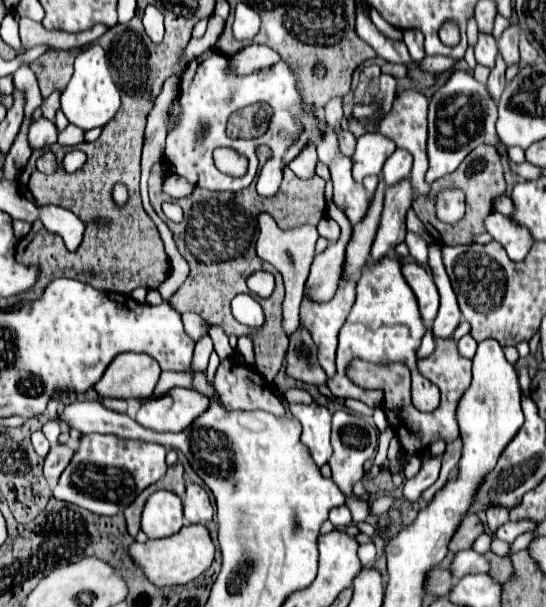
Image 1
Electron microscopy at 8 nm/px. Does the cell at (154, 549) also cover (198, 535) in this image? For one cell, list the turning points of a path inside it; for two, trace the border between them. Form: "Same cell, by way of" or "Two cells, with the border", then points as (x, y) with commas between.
Same cell, by way of (179, 552)

